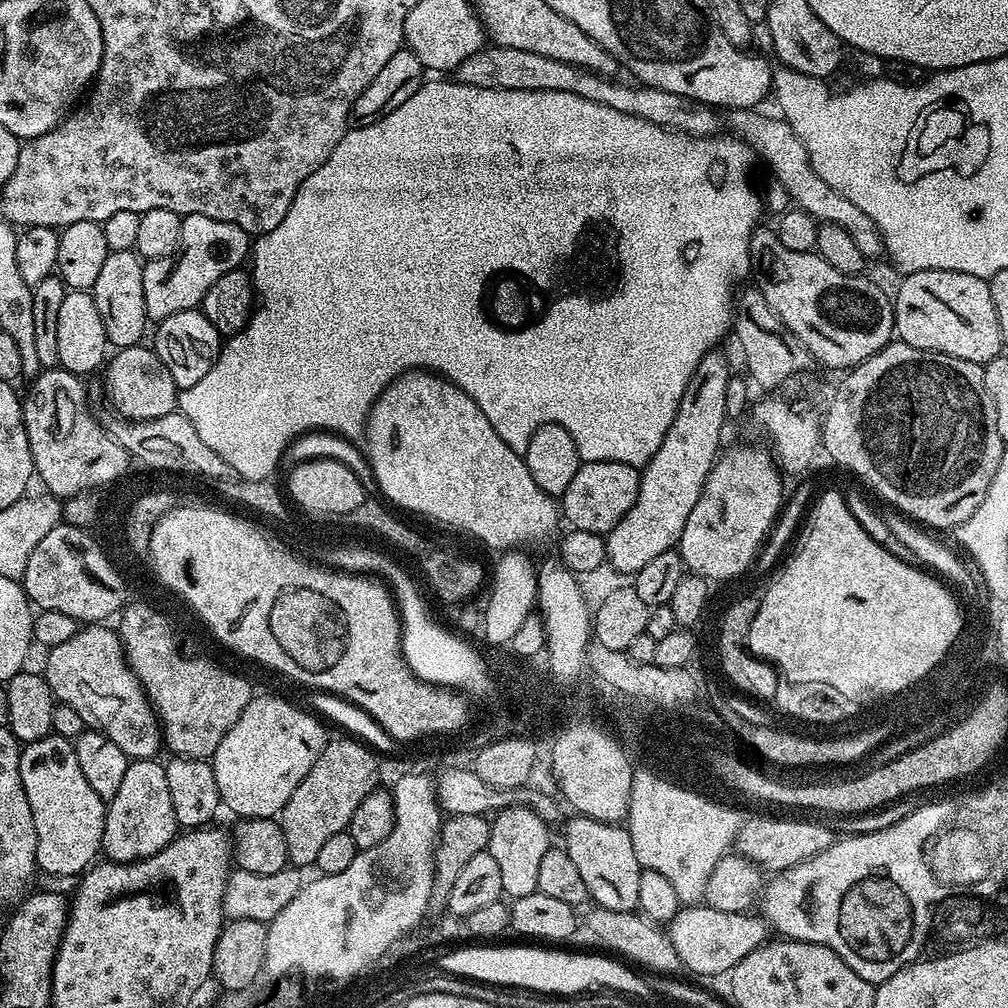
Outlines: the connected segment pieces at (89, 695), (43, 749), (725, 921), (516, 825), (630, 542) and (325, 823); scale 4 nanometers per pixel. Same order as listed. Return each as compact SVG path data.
M100 622L81 627L62 646L47 649L44 681L59 703L74 706L89 729L104 732L129 758L147 760L162 748L162 729L140 680L124 657L119 635Z
M49 734L46 738L38 738L38 742L30 742L23 745L20 750L20 773L22 774L22 786L26 790L26 802L30 802L30 814L34 822L34 834L38 838L38 846L36 847L37 869L41 873L44 871L49 878L55 878L57 876L79 877L95 861L92 859L96 855L98 857L101 855L100 839L104 833L104 809L106 807L106 801L98 798L98 794L94 794L94 789L91 788L90 782L86 782L86 777L82 775L82 769L78 766L78 754L76 753L75 743L61 736Z
M688 906L683 910L677 912L673 920L668 921L666 925L666 935L668 941L670 941L670 943L672 943L672 945L674 946L674 950L680 958L680 963L685 969L689 968L689 970L692 971L696 976L720 976L723 974L723 972L725 975L731 973L732 968L734 966L738 966L738 962L742 962L742 958L746 958L746 954L750 954L754 950L758 950L759 948L761 948L763 944L769 943L770 929L767 920L764 919L763 915L752 915L753 914L749 914L748 912L727 912L726 910L714 910L713 908L707 906Z
M501 808L495 813L491 825L492 833L486 850L494 854L494 859L498 862L498 871L502 873L504 896L517 900L536 891L538 866L542 862L542 854L546 854L550 846L549 824L538 818L538 814L534 814L529 808Z
M720 350L707 352L702 362L698 362L696 372L682 394L674 422L662 438L658 454L650 458L640 473L640 489L634 506L624 515L622 522L607 533L607 563L613 564L618 571L635 574L656 555L679 545L686 518L690 518L690 510L694 510L694 502L698 502L706 478L712 473L712 466L721 451L729 375L728 360Z
M329 739L325 743L322 754L318 754L314 766L310 766L306 778L298 782L278 817L282 834L286 834L289 865L301 870L307 869L307 864L308 867L315 865L322 845L334 838L334 834L347 829L350 818L354 818L354 810L358 810L381 783L377 753L358 739L344 739Z

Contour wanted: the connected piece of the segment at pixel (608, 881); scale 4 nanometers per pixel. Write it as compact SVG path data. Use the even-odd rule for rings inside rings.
M579 814L564 828L564 847L586 882L586 890L593 905L614 912L631 912L638 905L638 882L641 867L634 856L633 843L627 827L598 822Z

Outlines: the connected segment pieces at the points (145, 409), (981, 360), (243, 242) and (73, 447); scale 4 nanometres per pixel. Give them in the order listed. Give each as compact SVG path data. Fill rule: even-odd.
M137 346L122 348L111 353L106 367L103 369L104 392L112 403L117 417L130 420L153 420L177 411L178 389L174 378L170 378L170 370L162 366L155 351L151 347Z
M922 270L903 277L900 289L894 295L896 331L899 343L909 344L918 350L950 354L950 358L962 358L978 365L989 364L1001 355L1002 345L998 334L998 317L994 314L994 301L990 299L990 286L983 276L958 274L954 270Z
M190 214L181 222L181 240L172 256L154 258L144 264L142 270L142 294L146 298L146 314L149 321L159 322L170 318L170 314L178 314L182 310L199 309L206 298L206 290L222 278L222 274L230 274L241 267L240 264L249 259L250 236L236 224L222 222L218 218L206 218L206 214Z
M45 367L31 381L32 389L22 400L32 467L38 480L48 487L45 489L57 498L103 489L103 484L114 483L130 463L128 452L112 437L111 431L88 413L84 383L81 377L62 367Z

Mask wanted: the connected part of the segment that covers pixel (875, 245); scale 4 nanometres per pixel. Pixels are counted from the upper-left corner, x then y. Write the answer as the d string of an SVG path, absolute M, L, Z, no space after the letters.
M751 108L729 109L725 116L730 128L728 130L738 135L759 159L761 157L768 162L773 172L772 176L784 186L791 203L799 211L804 211L821 223L842 227L850 234L860 252L868 260L874 260L879 255L883 255L883 241L874 222L871 222L870 218L854 205L854 202L847 201L842 194L831 189L822 178L818 178L817 172L810 166L809 155L806 154L806 148L802 145L801 139L783 118L775 115L768 116L760 113L760 110Z

